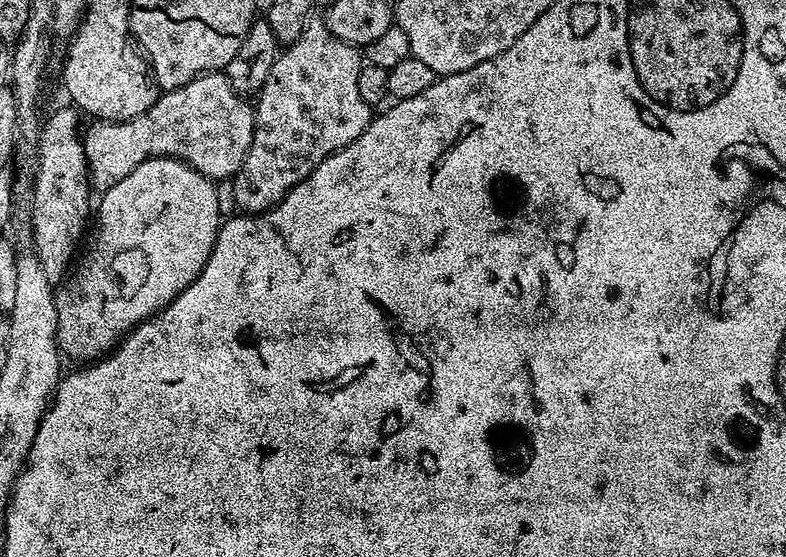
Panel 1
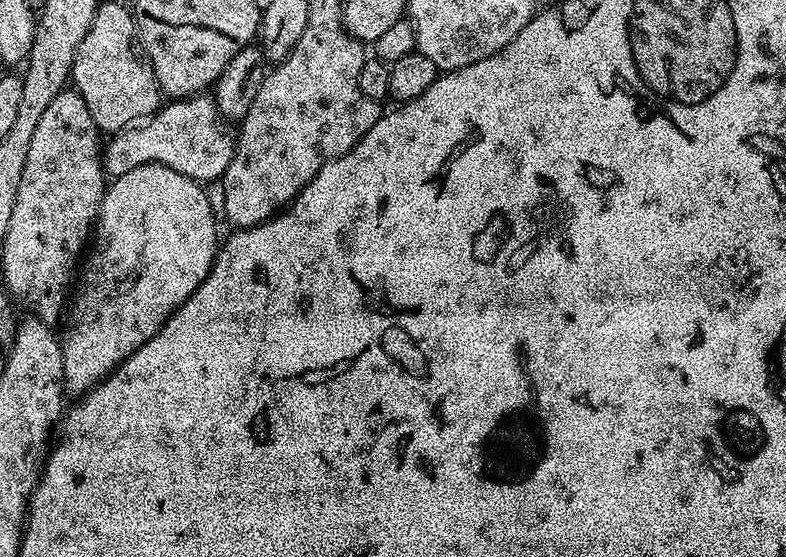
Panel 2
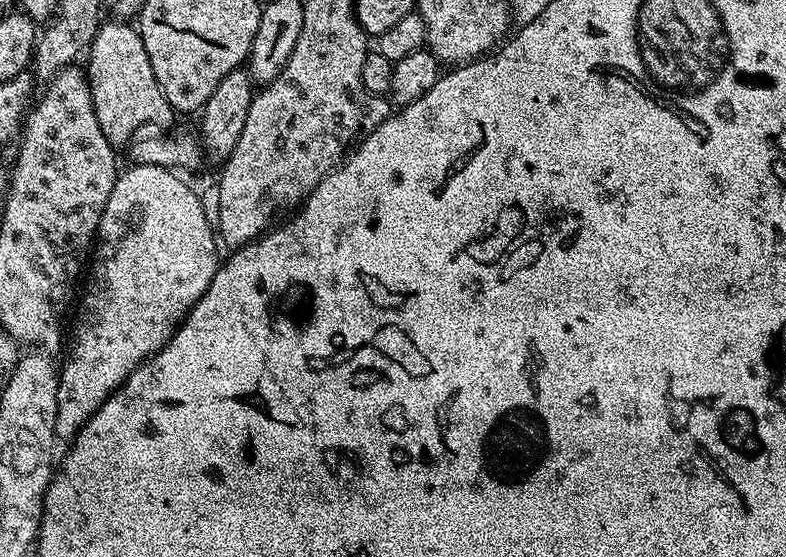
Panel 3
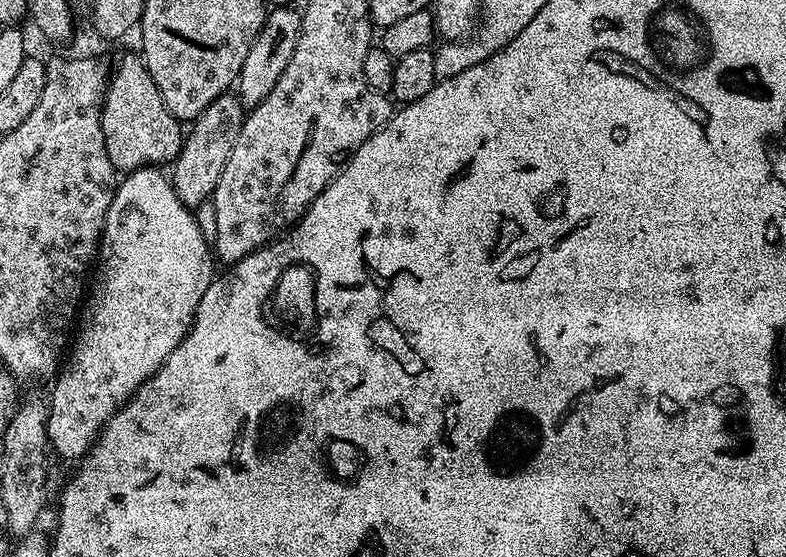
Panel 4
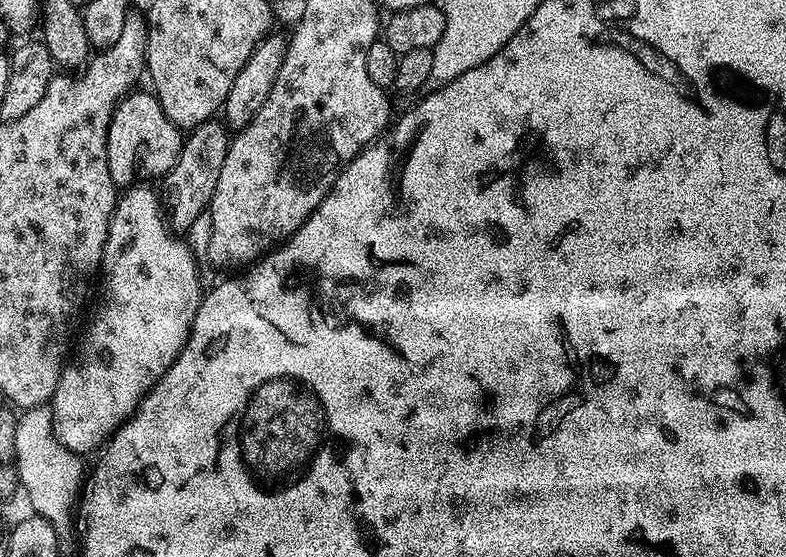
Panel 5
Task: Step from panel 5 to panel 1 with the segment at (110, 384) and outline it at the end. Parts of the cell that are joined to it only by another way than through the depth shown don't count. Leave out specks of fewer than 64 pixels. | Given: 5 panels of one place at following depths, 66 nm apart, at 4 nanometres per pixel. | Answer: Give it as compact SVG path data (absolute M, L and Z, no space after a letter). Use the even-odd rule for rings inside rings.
M147 160L142 162L118 186L110 186L107 192L99 197L95 209L94 228L96 233L88 244L88 249L79 257L74 271L58 288L58 307L60 326L58 329L58 347L76 362L95 362L118 338L128 335L139 326L140 321L149 320L164 305L180 293L180 289L194 282L196 273L204 269L210 258L212 245L220 232L220 196L212 192L213 181L198 170L188 167L181 160Z

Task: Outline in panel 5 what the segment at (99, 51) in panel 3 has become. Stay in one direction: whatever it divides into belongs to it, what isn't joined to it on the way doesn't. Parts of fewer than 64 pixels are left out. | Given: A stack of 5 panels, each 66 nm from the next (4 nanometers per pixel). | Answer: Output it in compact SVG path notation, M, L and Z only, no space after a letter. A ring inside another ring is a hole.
M132 90L118 101L108 127L106 158L110 166L110 178L117 186L148 182L144 180L151 176L163 178L174 166L174 162L178 162L180 147L184 145L181 129L170 122L170 118L166 118L158 98L151 91L138 91Z

